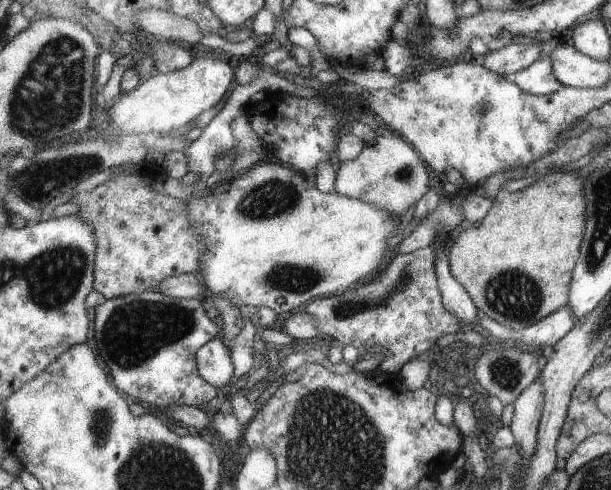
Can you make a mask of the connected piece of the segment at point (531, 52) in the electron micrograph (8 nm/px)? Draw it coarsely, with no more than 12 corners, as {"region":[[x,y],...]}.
{"region":[[538,45],[489,51],[482,65],[515,75],[538,61]]}

